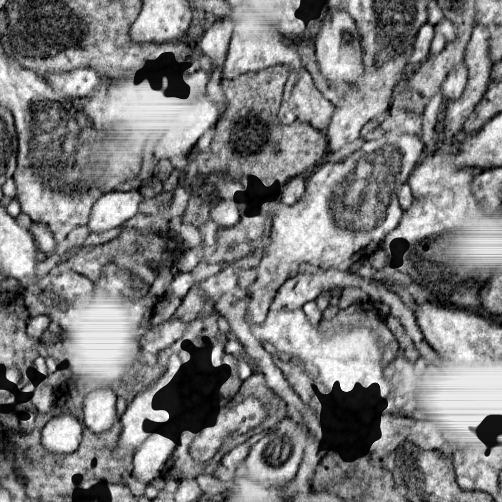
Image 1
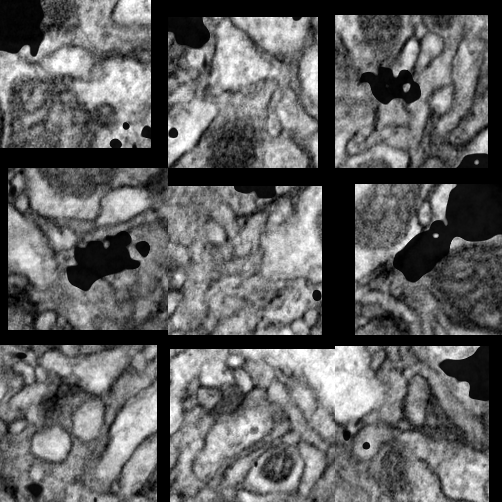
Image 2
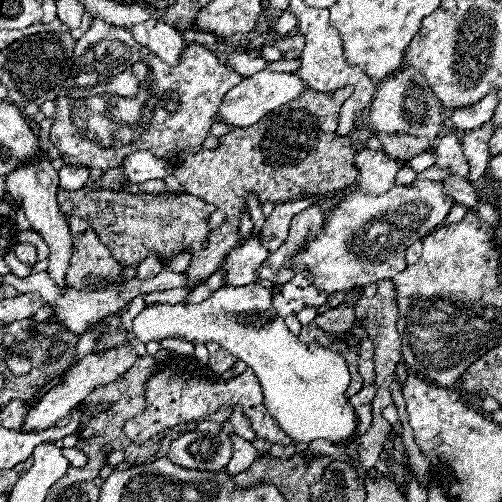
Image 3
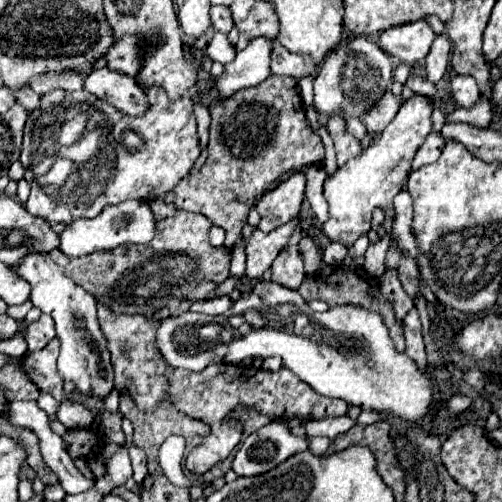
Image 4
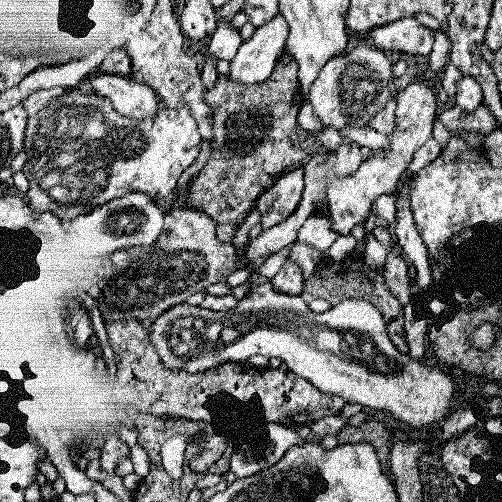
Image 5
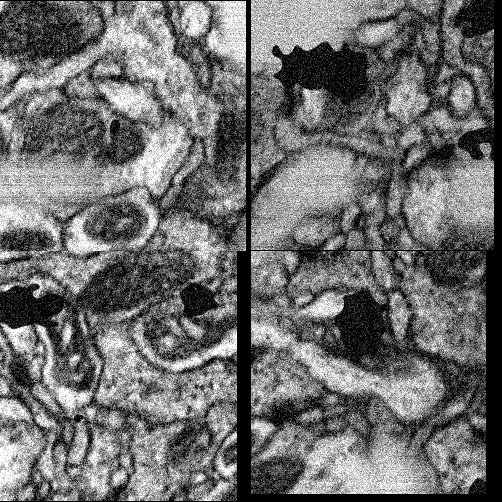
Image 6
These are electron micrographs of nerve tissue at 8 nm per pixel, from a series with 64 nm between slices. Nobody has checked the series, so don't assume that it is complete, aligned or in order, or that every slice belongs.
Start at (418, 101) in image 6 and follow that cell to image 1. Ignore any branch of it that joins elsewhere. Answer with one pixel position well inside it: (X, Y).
(347, 208)

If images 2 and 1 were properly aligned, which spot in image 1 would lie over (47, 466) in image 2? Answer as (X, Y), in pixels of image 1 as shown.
(58, 456)

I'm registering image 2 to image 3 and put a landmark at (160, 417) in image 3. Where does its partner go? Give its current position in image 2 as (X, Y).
(222, 452)

